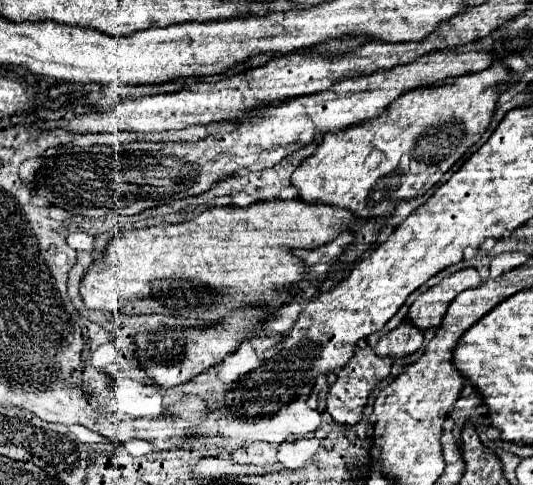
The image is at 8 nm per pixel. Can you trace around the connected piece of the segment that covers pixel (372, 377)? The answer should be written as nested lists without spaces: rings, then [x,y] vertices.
[[[369,345],[365,347],[357,347],[355,355],[349,359],[349,363],[339,369],[337,373],[337,381],[333,383],[333,387],[329,389],[329,397],[327,397],[327,413],[341,425],[355,425],[361,421],[361,411],[367,403],[369,393],[375,389],[375,385],[379,381],[383,381],[393,365],[393,357],[379,357]]]

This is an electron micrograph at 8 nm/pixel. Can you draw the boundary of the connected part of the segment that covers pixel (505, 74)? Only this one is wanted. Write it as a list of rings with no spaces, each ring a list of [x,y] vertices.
[[[493,63],[481,73],[469,73],[463,77],[455,77],[449,83],[409,91],[395,99],[391,105],[387,105],[381,117],[345,127],[337,133],[327,133],[317,145],[315,153],[293,171],[291,183],[299,191],[299,199],[305,203],[345,207],[355,217],[363,219],[393,217],[399,199],[409,201],[425,195],[443,177],[443,173],[453,167],[481,139],[495,111],[499,83],[509,83],[509,69],[501,63]]]

